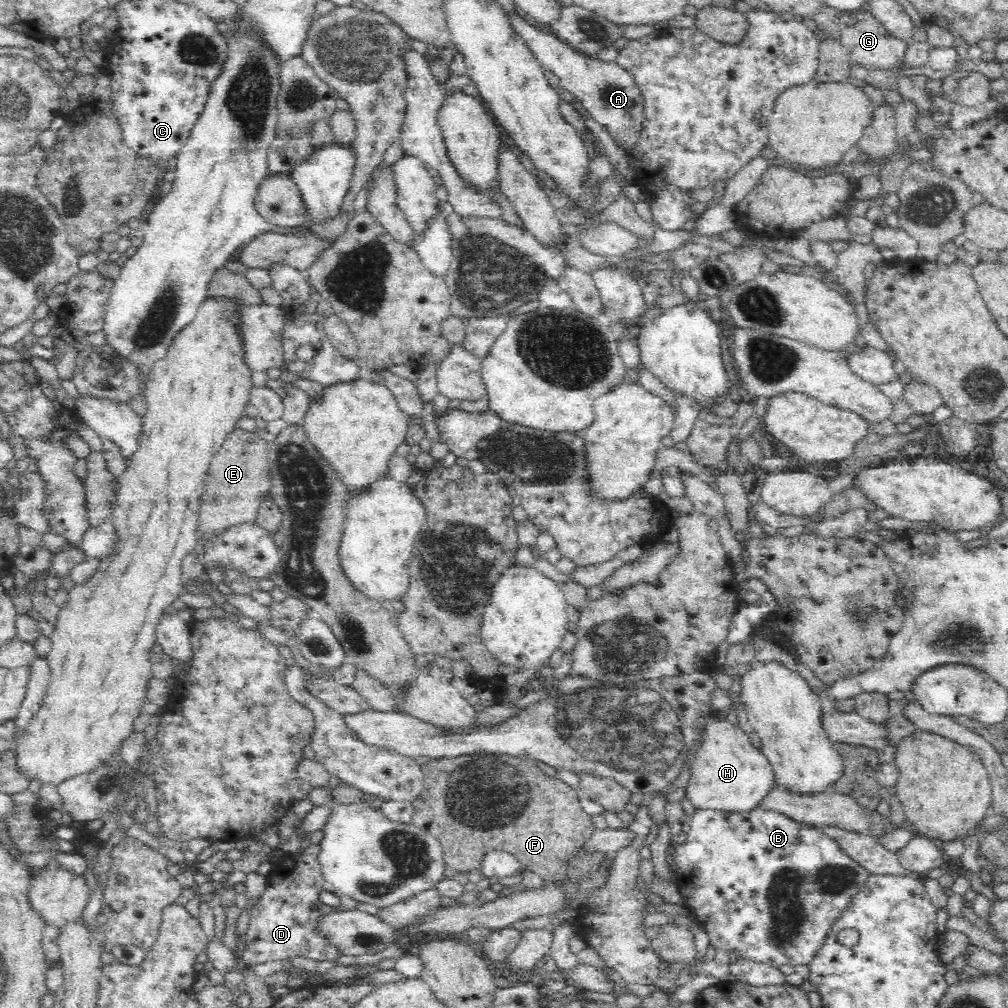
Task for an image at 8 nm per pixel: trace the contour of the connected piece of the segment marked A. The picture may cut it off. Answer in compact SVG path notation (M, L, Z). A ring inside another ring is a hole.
M504 10L504 15L508 17L510 27L514 29L520 40L526 43L526 47L532 51L544 71L556 74L562 82L562 88L577 96L591 117L598 124L607 127L608 132L617 138L617 142L621 142L621 146L624 144L630 146L643 120L642 95L640 89L634 85L634 79L630 77L630 73L626 73L614 61L604 62L595 57L580 54L564 44L557 36L544 33L526 22L516 11Z

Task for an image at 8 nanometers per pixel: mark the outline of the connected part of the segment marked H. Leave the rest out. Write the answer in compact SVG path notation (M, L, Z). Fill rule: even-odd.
M720 721L707 726L706 738L702 748L695 754L692 764L692 774L687 788L685 788L686 800L697 810L712 810L723 814L746 814L756 810L765 802L765 798L774 792L775 779L772 766L760 749L754 748L751 744L751 737L748 736L745 727Z

